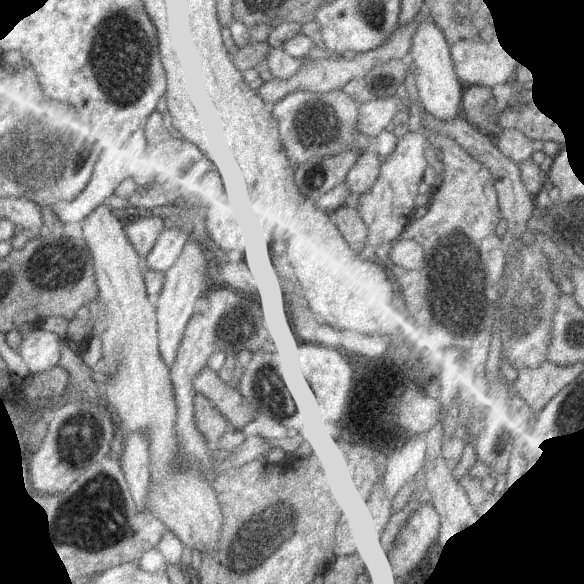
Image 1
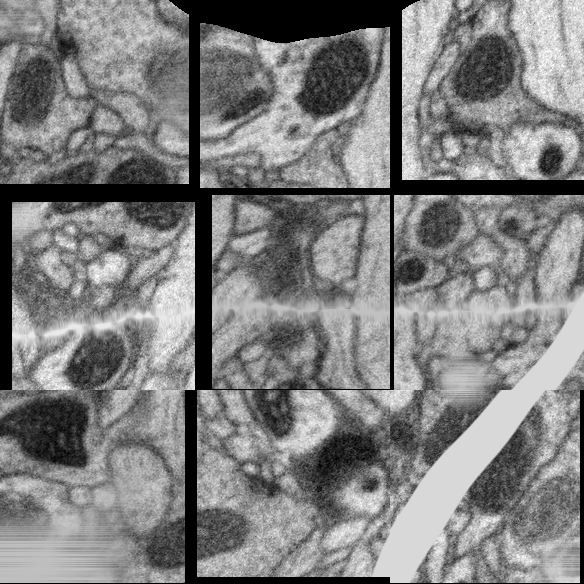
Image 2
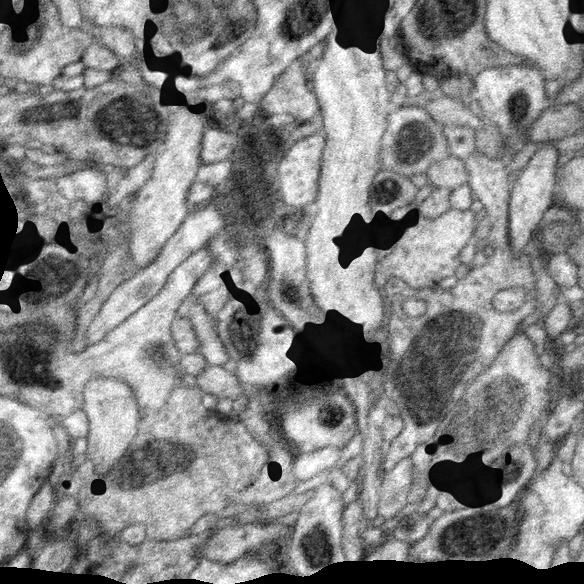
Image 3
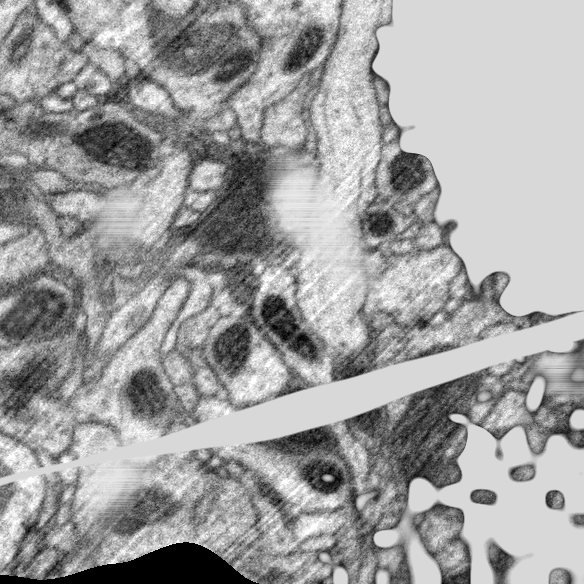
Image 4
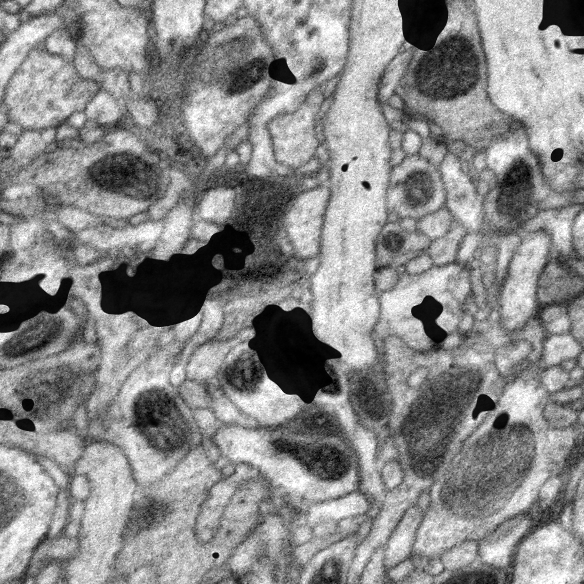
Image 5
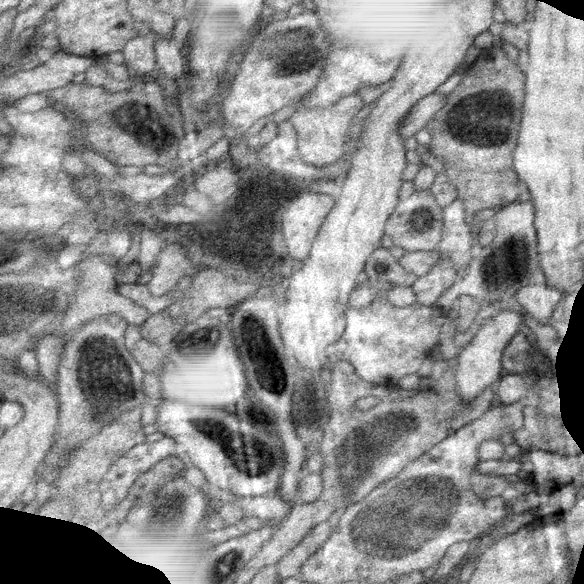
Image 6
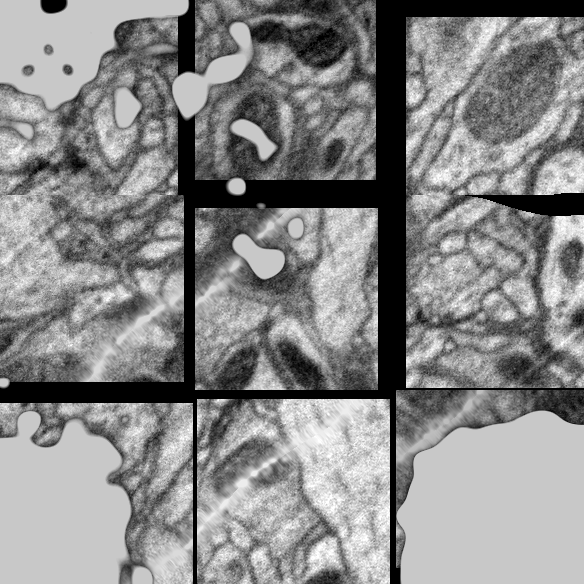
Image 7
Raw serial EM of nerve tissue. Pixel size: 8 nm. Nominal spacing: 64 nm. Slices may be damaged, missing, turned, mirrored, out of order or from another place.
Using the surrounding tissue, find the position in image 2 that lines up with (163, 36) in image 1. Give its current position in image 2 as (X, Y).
(383, 76)

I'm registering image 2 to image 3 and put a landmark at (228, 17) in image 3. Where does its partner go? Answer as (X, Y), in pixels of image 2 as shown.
(249, 86)

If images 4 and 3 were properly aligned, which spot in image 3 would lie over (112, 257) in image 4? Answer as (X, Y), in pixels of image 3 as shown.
(123, 232)

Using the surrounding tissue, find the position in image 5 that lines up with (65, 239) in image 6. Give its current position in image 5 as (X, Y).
(84, 306)

